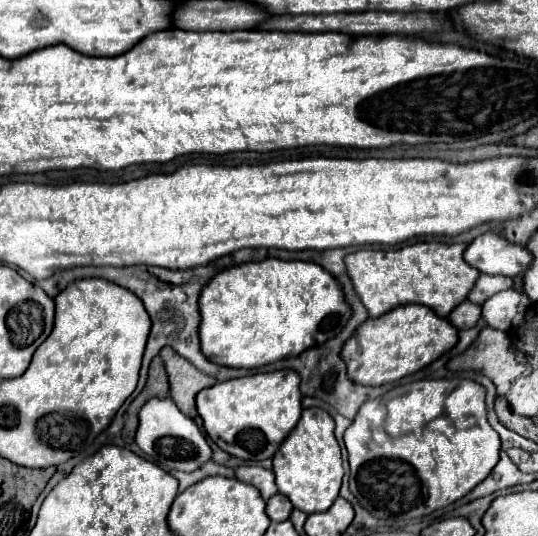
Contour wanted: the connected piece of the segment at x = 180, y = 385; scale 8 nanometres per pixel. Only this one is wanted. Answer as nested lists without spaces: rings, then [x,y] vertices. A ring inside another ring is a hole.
[[[170,346],[160,350],[160,356],[166,364],[170,378],[170,398],[178,404],[180,412],[194,418],[196,412],[196,394],[202,388],[210,388],[216,384],[216,378],[194,368],[186,358],[178,356]]]

